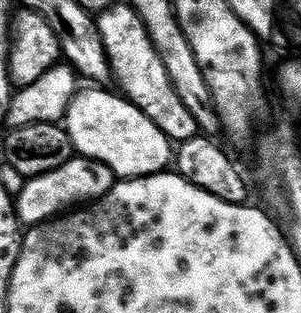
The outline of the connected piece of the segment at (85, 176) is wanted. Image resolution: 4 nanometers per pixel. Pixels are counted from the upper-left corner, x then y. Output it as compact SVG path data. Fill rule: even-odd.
M70 159L68 163L61 165L61 169L53 169L53 173L45 173L41 177L24 182L23 192L17 197L20 224L38 225L70 212L80 205L90 205L110 193L116 182L117 177L113 169L109 169L109 165L101 165L96 159Z

